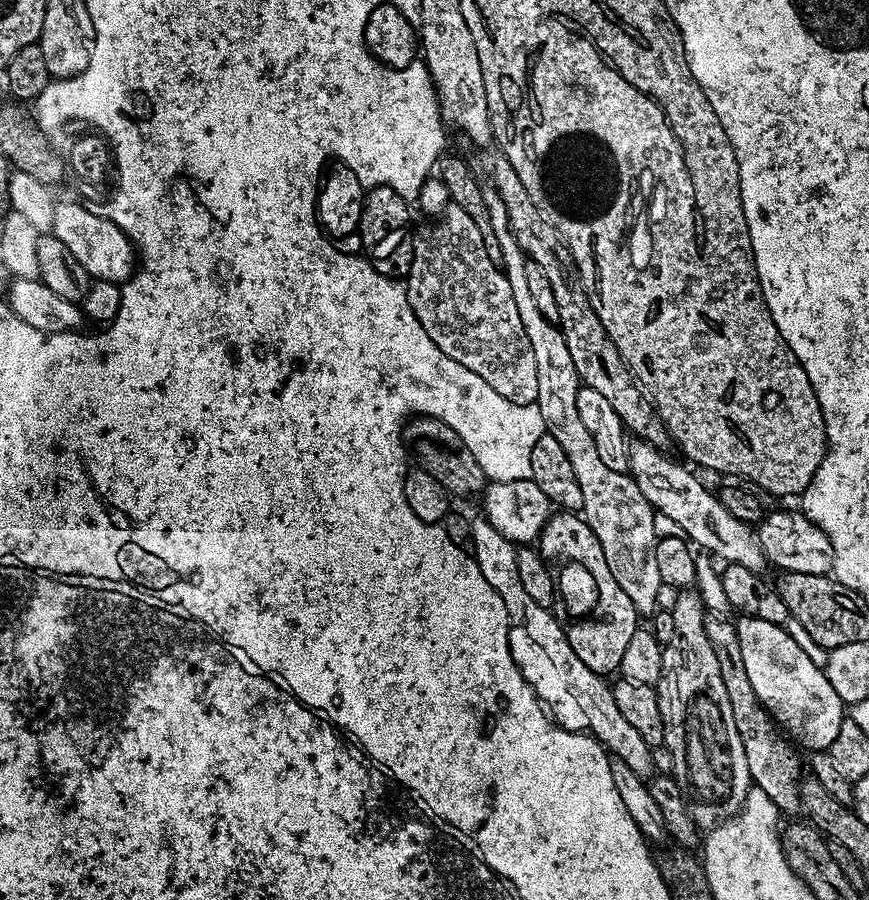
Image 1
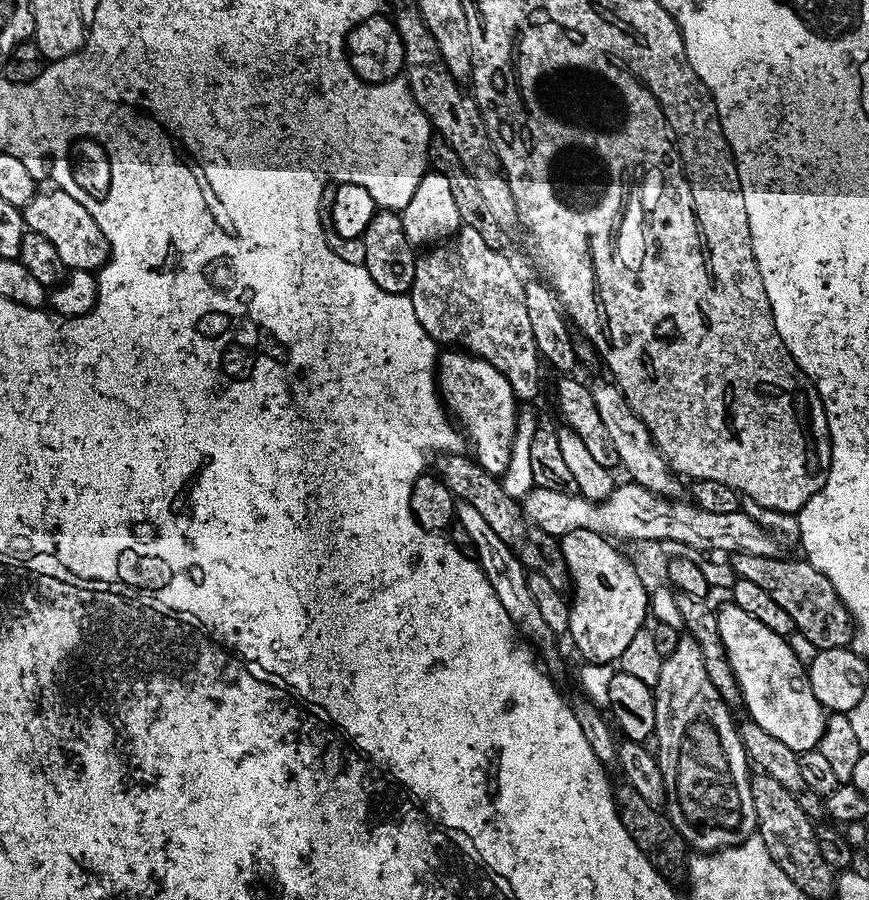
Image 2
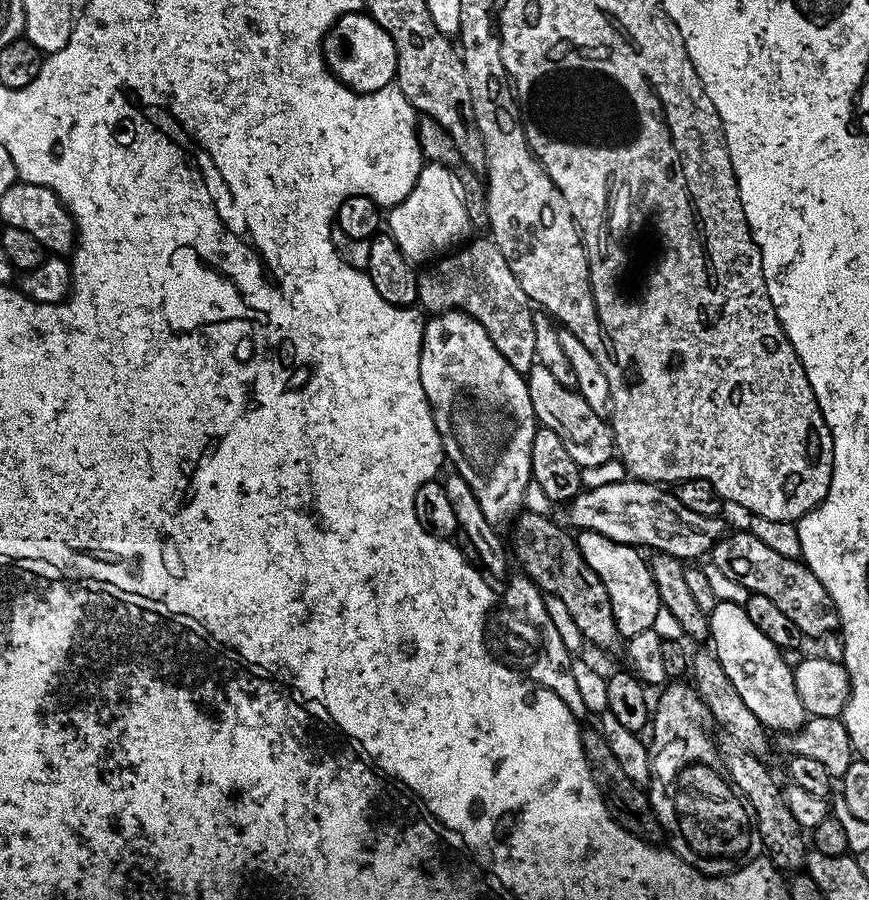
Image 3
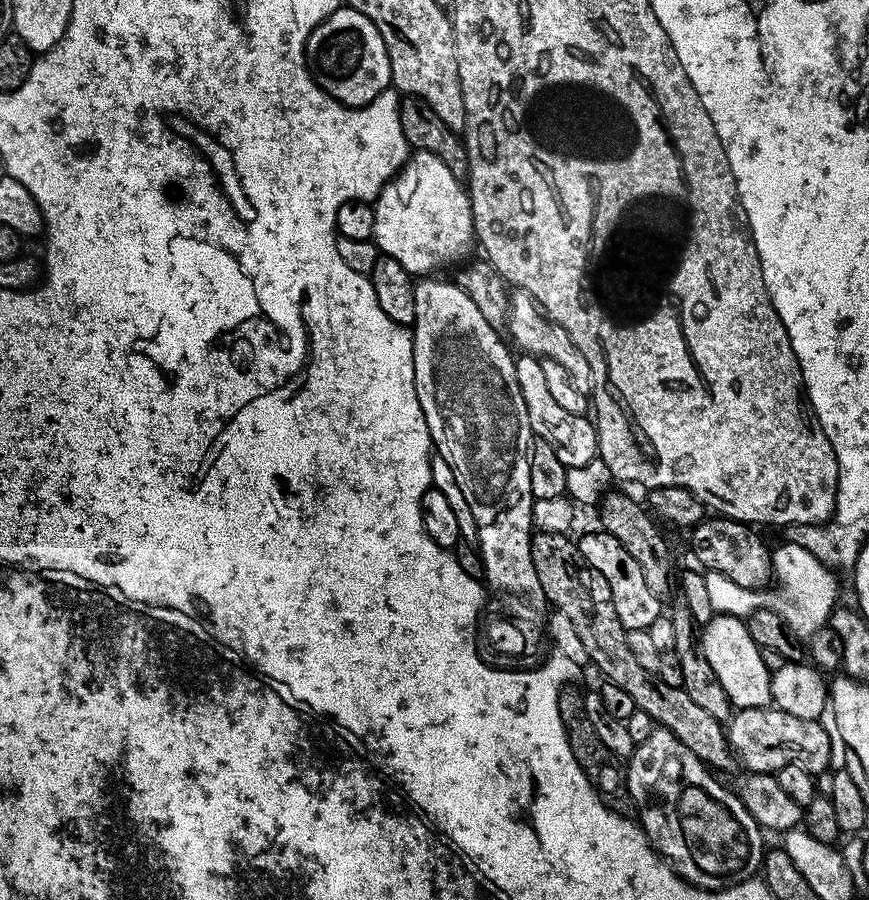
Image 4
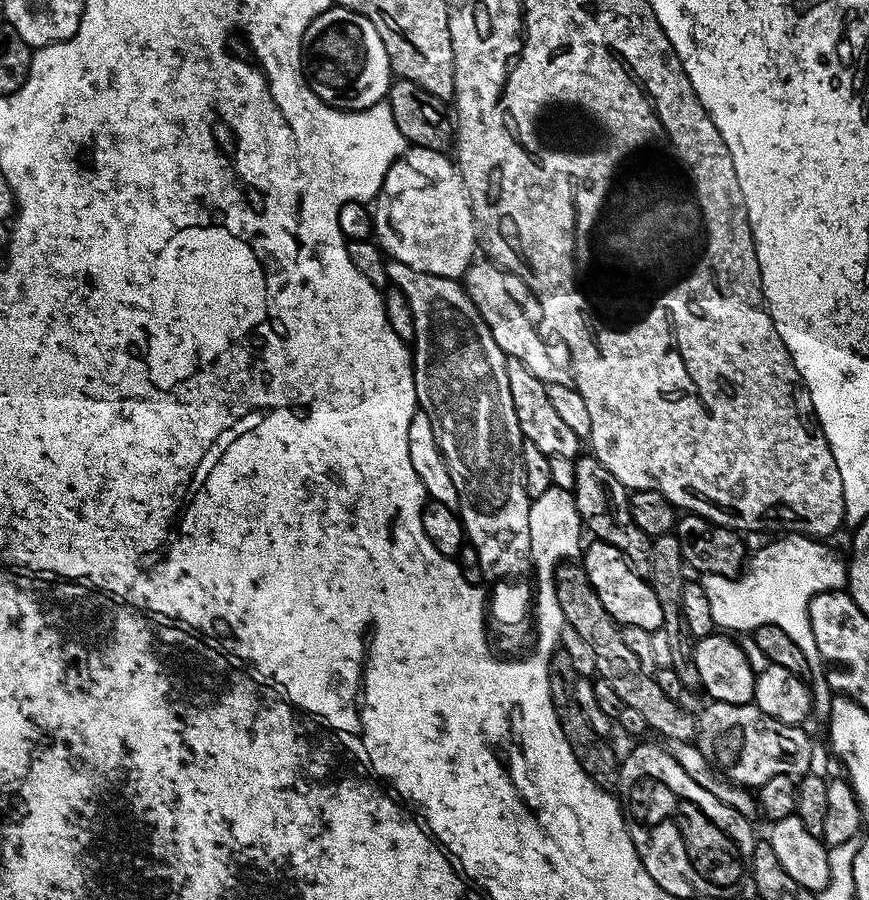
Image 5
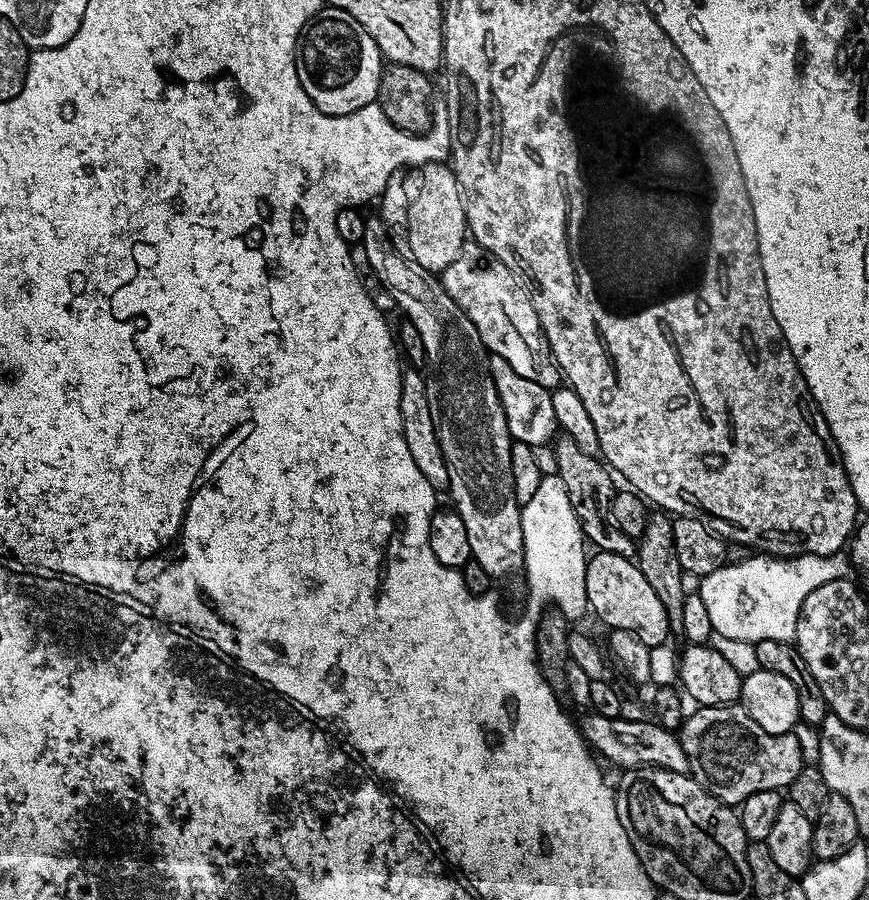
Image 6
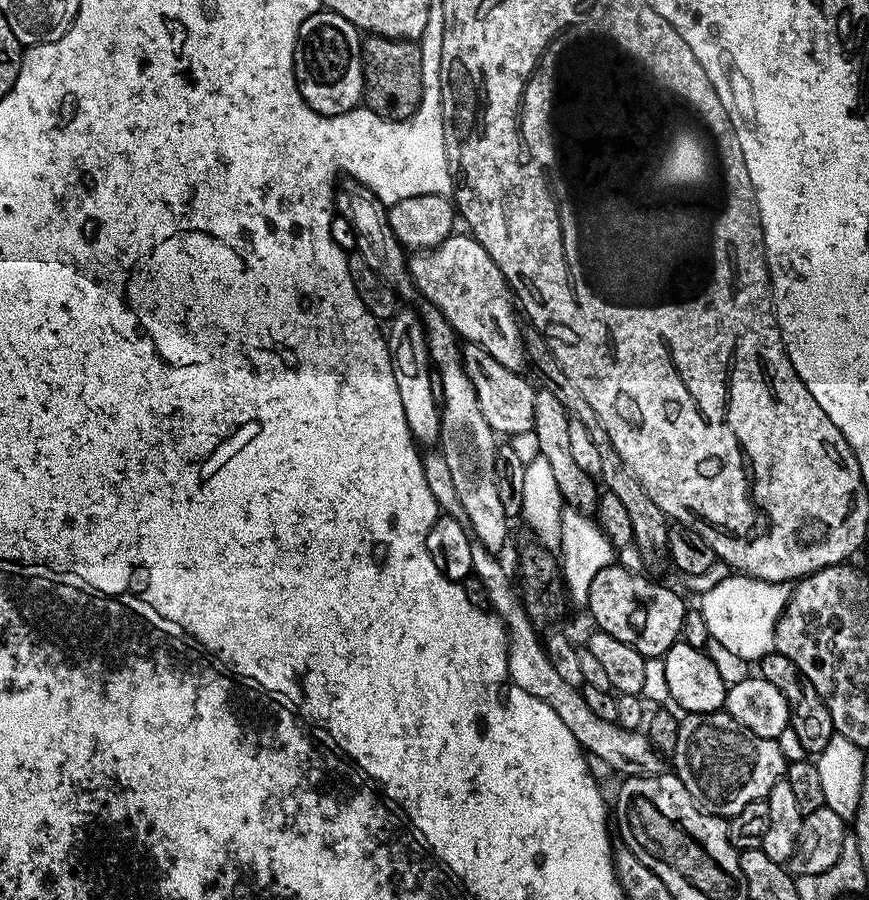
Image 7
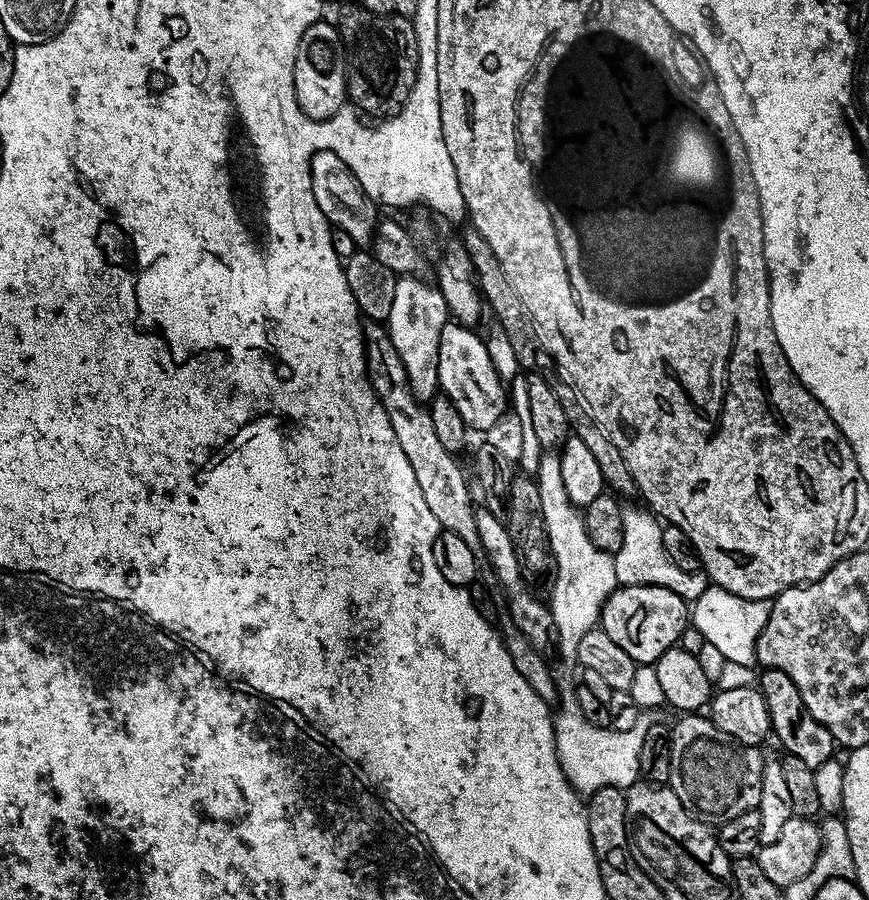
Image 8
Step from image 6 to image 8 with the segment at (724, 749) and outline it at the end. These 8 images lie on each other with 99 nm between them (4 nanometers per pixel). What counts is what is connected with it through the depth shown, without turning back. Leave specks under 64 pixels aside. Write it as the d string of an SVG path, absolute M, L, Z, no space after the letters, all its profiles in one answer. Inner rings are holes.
M684 714L676 726L671 729L672 753L670 754L670 776L668 784L678 794L681 802L688 807L693 816L705 821L723 822L730 818L738 818L738 814L759 809L762 798L762 778L766 756L759 747L740 744L730 734L723 733L707 715Z

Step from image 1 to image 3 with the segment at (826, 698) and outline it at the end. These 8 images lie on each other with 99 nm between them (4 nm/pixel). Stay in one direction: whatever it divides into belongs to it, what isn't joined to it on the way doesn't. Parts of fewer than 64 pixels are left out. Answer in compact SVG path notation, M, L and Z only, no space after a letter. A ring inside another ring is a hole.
M728 600L717 601L714 610L709 613L708 630L713 652L722 663L722 668L738 691L739 697L753 711L754 716L771 731L778 730L784 732L783 734L791 734L799 729L808 715L800 702L798 692L796 692L794 671L784 662L781 649L772 643L770 638L767 638L766 634L763 634L762 630L758 629L758 626L755 626L754 622L750 620L744 606L730 603Z

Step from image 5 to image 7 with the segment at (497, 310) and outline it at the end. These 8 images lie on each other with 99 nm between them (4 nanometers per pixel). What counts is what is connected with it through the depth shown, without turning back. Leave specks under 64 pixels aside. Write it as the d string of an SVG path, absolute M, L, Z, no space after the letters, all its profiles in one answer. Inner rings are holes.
M451 234L436 248L417 251L408 260L408 274L415 291L421 292L428 299L427 303L446 317L457 337L477 344L510 371L520 372L525 367L526 357L522 324L516 321L514 293L494 258L486 254L472 235L463 235Z

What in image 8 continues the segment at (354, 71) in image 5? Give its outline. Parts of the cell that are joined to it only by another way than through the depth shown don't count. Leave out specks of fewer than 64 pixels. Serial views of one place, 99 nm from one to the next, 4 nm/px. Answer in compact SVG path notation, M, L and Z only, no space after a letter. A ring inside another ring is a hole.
M321 18L309 26L306 34L302 34L302 42L298 42L298 54L294 58L294 94L298 98L298 106L311 120L330 119L339 108L346 104L348 91L348 70L346 67L346 45L340 39L340 29L335 23L327 24Z

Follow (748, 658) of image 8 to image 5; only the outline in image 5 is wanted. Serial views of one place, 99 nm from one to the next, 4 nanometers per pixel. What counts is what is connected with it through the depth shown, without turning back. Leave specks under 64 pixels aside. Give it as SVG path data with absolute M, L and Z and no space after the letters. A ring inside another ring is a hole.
M784 534L781 537L781 540L772 540L765 548L758 549L753 556L751 553L739 576L704 574L699 577L699 581L702 590L706 590L710 614L714 614L717 629L732 634L751 634L758 626L769 624L790 634L794 646L806 654L815 715L820 715L820 720L827 722L834 693L828 685L824 659L818 654L818 642L814 642L814 630L810 628L808 611L812 599L818 594L847 589L848 565L845 557L840 557L828 545L831 543L823 539L799 534Z

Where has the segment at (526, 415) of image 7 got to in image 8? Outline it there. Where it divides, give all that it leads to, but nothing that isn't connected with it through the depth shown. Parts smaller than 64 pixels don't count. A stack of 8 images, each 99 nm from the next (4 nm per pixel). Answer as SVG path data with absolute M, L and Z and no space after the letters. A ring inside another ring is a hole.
M459 322L444 325L438 346L438 382L440 392L448 395L453 410L470 427L484 434L504 416L510 404L510 396L505 381L500 378L487 352L485 337L472 331L476 330Z

